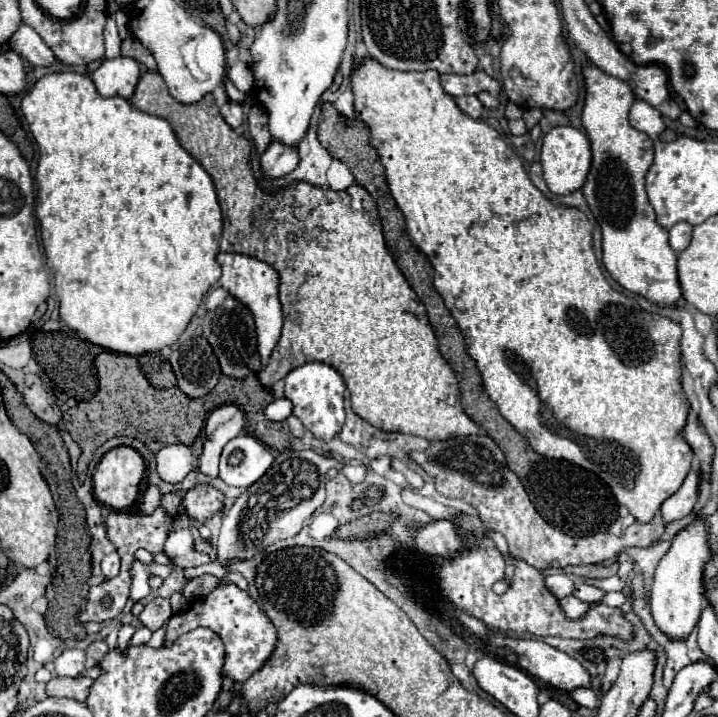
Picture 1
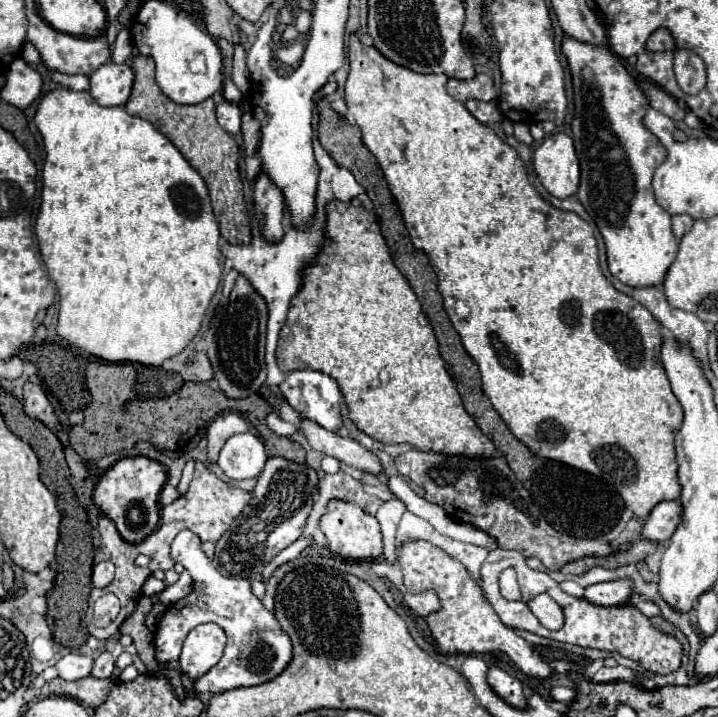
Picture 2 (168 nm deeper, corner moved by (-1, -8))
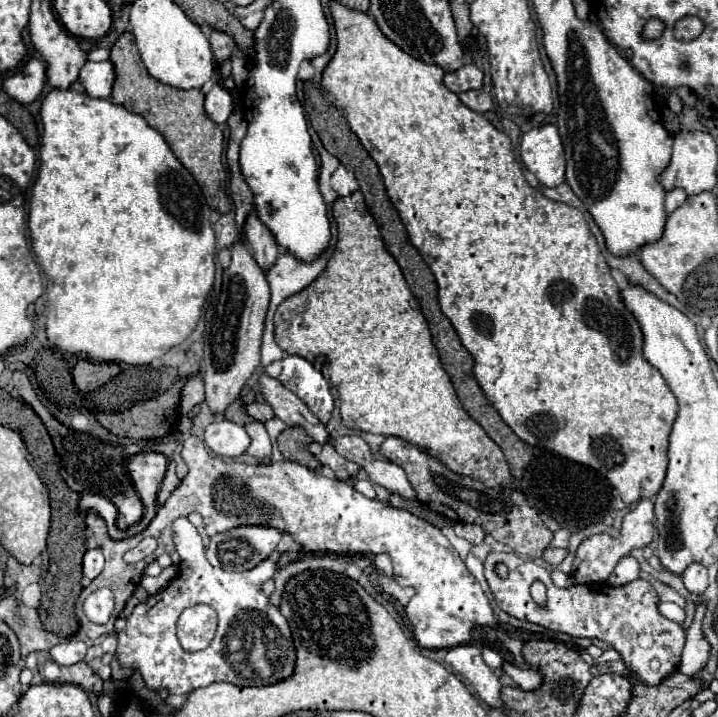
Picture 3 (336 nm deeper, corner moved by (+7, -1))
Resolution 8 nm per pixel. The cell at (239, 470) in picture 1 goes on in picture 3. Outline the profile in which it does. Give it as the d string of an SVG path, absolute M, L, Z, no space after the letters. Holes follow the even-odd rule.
M227 419L211 423L205 429L203 441L217 457L229 457L229 459L243 455L251 443L247 431L241 425L231 423Z

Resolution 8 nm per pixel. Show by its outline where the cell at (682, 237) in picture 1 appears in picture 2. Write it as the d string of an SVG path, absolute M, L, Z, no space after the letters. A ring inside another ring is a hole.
M677 214L677 216L673 216L673 234L677 238L681 238L691 226L693 226L693 218L689 214Z

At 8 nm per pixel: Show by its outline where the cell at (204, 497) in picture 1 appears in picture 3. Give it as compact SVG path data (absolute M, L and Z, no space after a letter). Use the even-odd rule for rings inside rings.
M189 435L183 441L181 457L189 465L187 477L181 485L169 495L169 499L159 507L155 519L145 531L131 539L115 541L107 533L107 525L101 515L87 513L85 523L93 529L95 541L105 555L103 573L91 581L89 587L77 599L75 613L79 617L81 629L89 639L113 633L113 623L119 617L125 601L137 589L143 569L157 559L161 553L173 551L171 541L171 523L177 517L187 517L189 513L199 513L207 535L217 535L231 527L243 523L263 523L269 527L279 527L281 531L293 535L307 551L327 551L327 553L389 553L393 559L393 577L401 587L413 587L415 597L407 603L405 613L413 625L415 641L425 649L445 649L471 641L471 631L475 627L497 627L497 617L491 609L489 599L483 589L469 573L467 565L459 553L451 547L449 539L431 523L415 517L405 509L395 509L383 505L377 499L369 499L349 487L343 481L329 479L319 475L313 469L307 469L293 461L281 463L263 463L263 465L245 465L239 461L223 461L207 453L205 443L197 435ZM155 537L159 547L153 555L139 563L125 563L123 553L135 547L141 539ZM109 587L115 595L115 611L105 625L89 623L83 617L81 605L91 591Z

